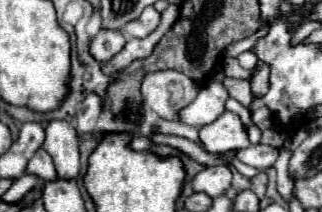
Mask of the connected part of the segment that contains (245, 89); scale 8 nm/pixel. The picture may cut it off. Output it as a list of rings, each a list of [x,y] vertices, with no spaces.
[[[223,72],[215,74],[215,78],[217,78],[217,80],[223,80],[225,88],[227,88],[229,94],[231,94],[231,98],[239,100],[245,108],[249,108],[249,104],[253,104],[255,96],[253,96],[253,92],[251,92],[251,88],[249,88],[249,80],[235,80],[235,78],[227,78]]]

